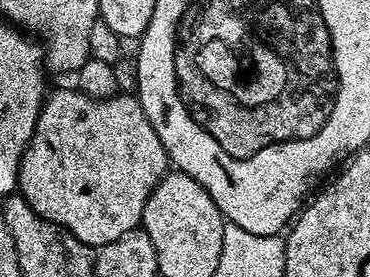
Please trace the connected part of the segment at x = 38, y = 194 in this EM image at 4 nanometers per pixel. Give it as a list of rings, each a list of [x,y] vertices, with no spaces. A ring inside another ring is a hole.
[[[75,87],[59,89],[56,93],[48,92],[39,112],[39,118],[35,124],[31,141],[28,143],[23,157],[19,160],[19,183],[17,189],[21,196],[27,200],[29,207],[33,207],[33,211],[37,211],[37,215],[41,215],[45,219],[49,219],[53,223],[68,229],[74,237],[81,239],[81,243],[92,247],[108,245],[117,239],[121,239],[121,235],[140,228],[143,212],[145,211],[145,203],[149,199],[153,187],[157,187],[159,180],[169,171],[165,147],[161,143],[161,139],[157,139],[157,131],[153,131],[153,123],[149,123],[138,96],[131,94],[130,97],[129,94],[123,92],[116,92],[114,97],[90,97],[88,93],[80,93],[78,88]]]

